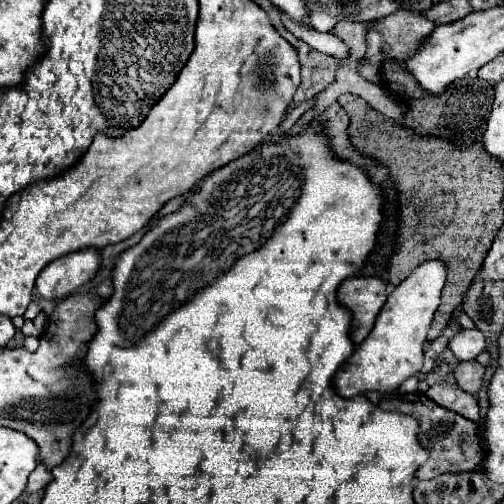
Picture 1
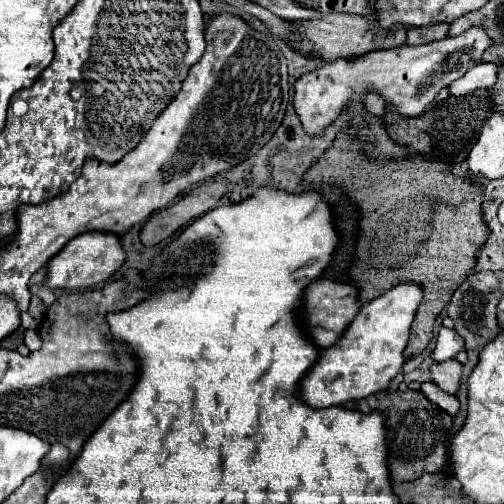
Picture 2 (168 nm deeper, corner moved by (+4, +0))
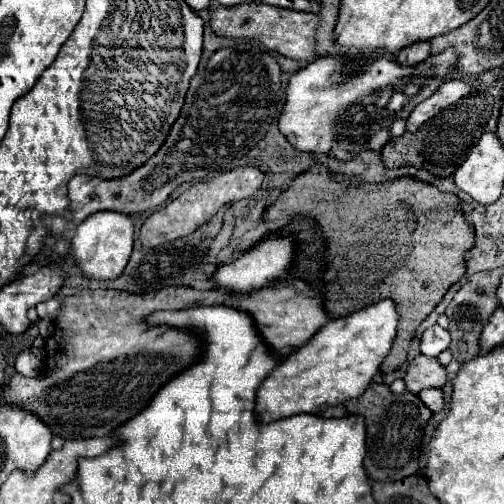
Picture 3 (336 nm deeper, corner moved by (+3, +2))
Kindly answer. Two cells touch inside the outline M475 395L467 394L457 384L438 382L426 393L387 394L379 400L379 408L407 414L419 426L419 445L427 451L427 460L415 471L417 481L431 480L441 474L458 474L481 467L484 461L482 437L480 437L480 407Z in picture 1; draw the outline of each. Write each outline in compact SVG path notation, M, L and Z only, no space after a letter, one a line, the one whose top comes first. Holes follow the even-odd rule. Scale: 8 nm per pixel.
M438 382L432 384L425 394L446 410L453 410L455 414L473 420L473 422L482 422L477 398L475 395L467 394L461 390L457 384Z
M399 393L387 394L379 400L379 408L407 414L417 421L419 426L419 445L427 451L427 460L415 471L417 481L431 480L441 474L458 474L481 467L484 461L482 437L480 437L480 423L455 414L453 410L446 410L438 406L437 402L428 398L425 393Z

